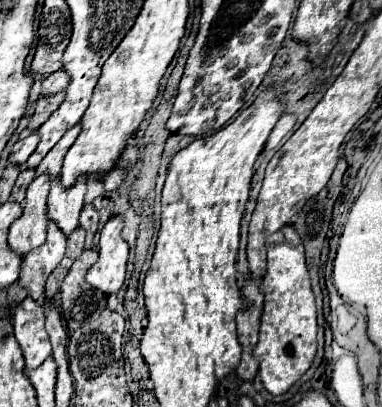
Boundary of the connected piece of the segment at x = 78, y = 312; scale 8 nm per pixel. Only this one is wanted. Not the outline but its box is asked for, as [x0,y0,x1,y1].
[60,250,106,330]

